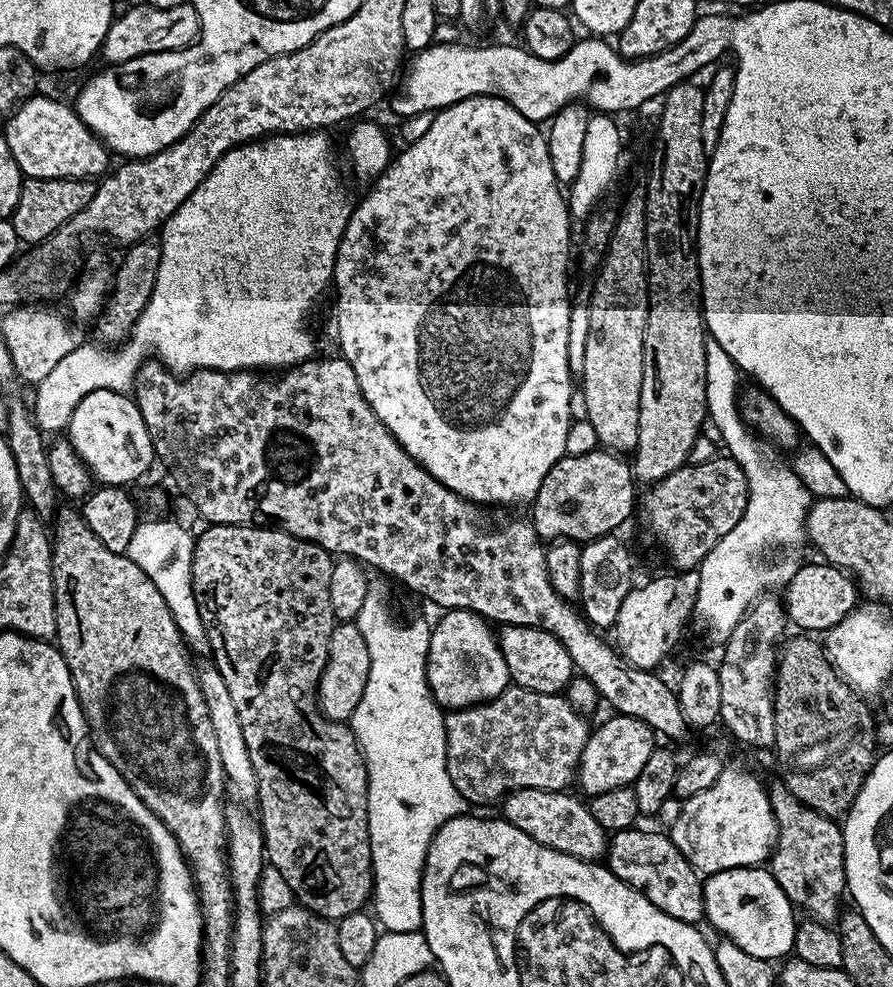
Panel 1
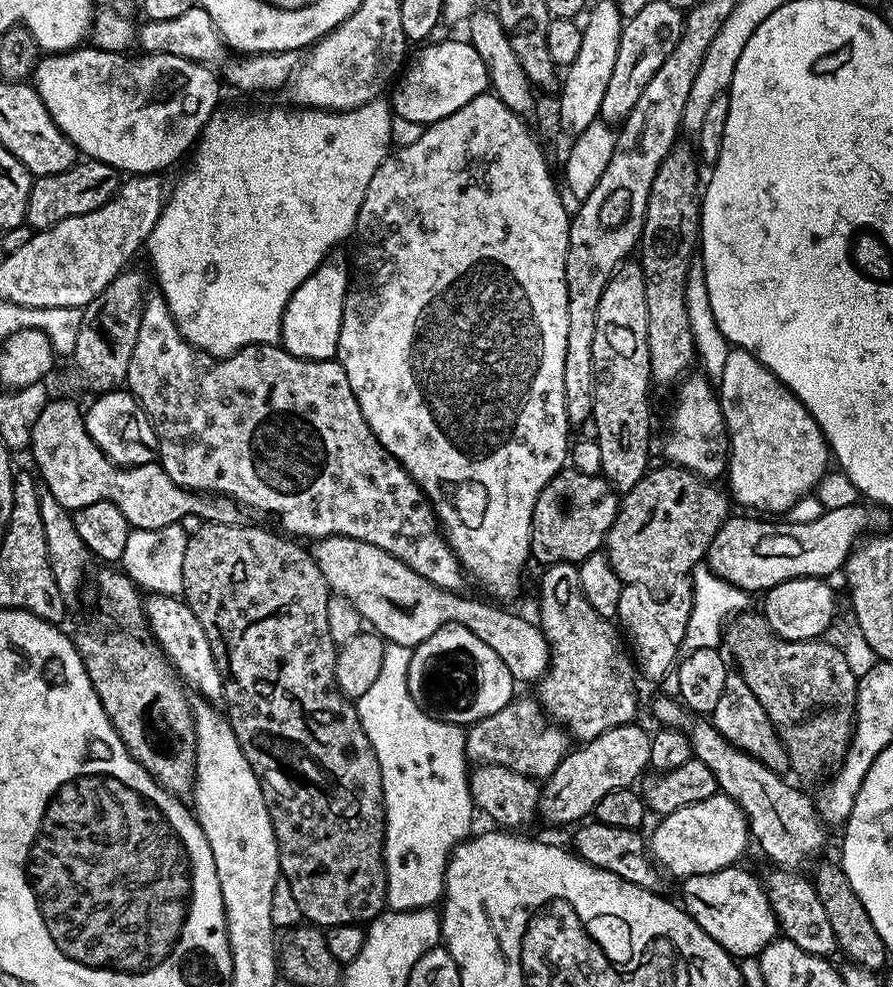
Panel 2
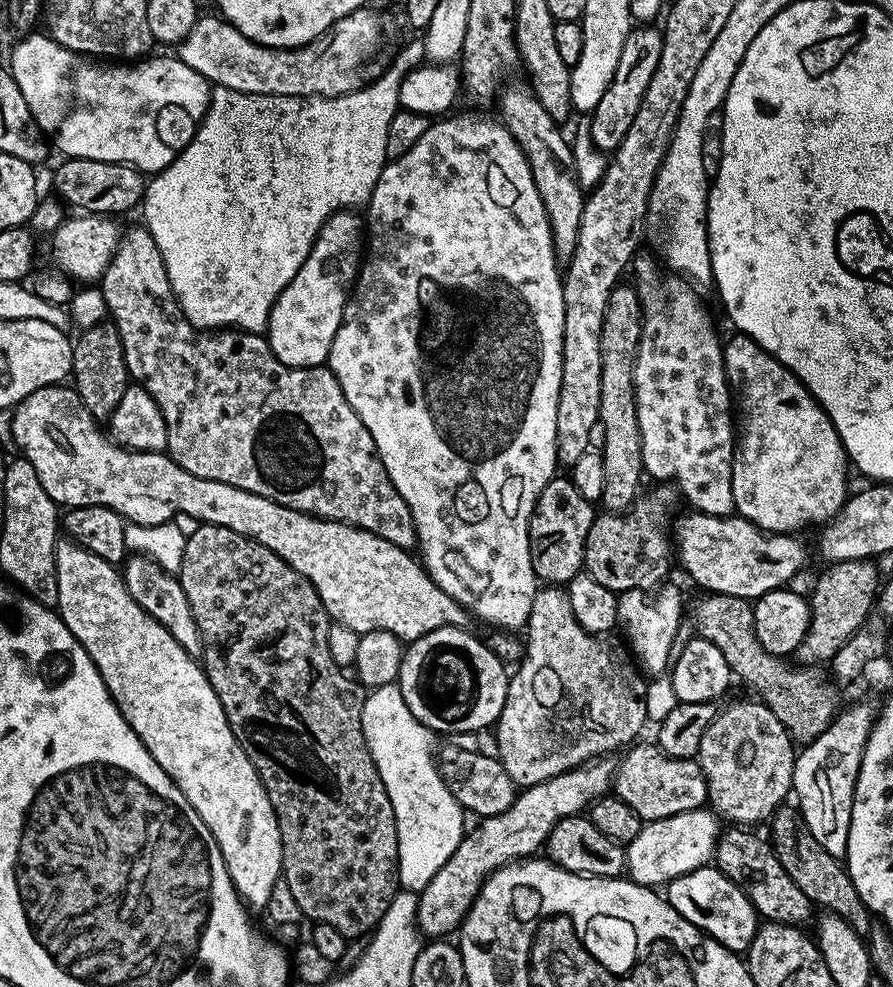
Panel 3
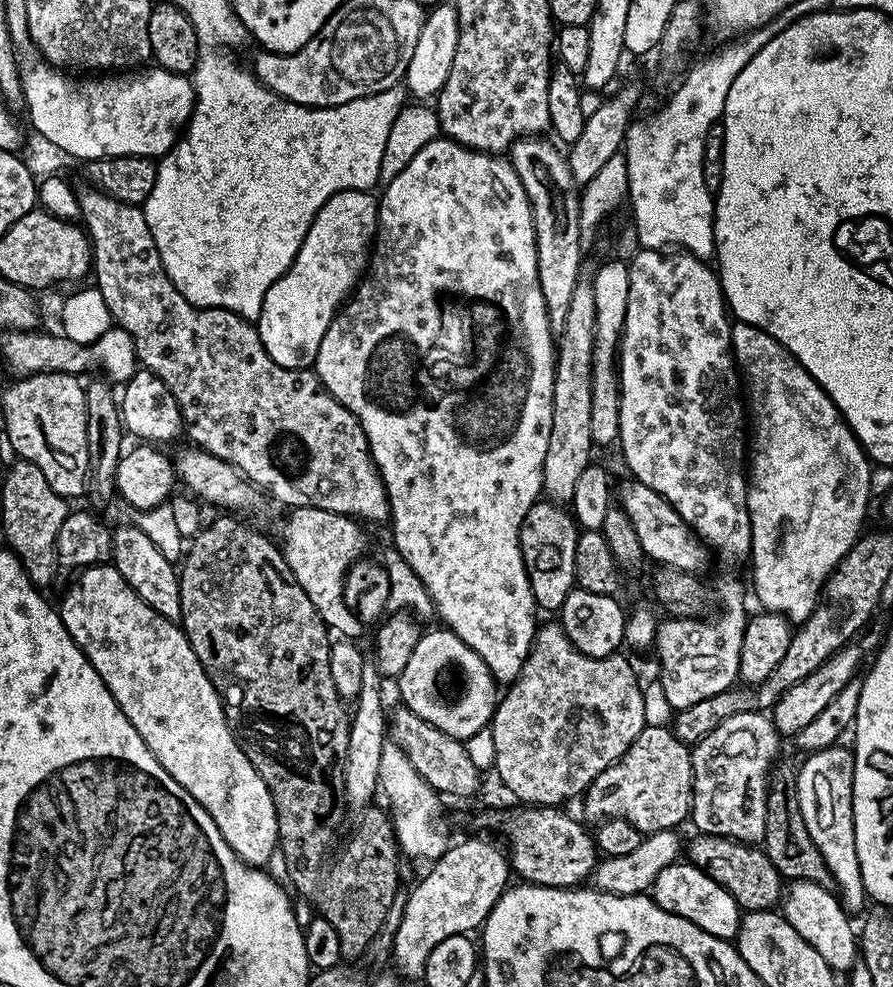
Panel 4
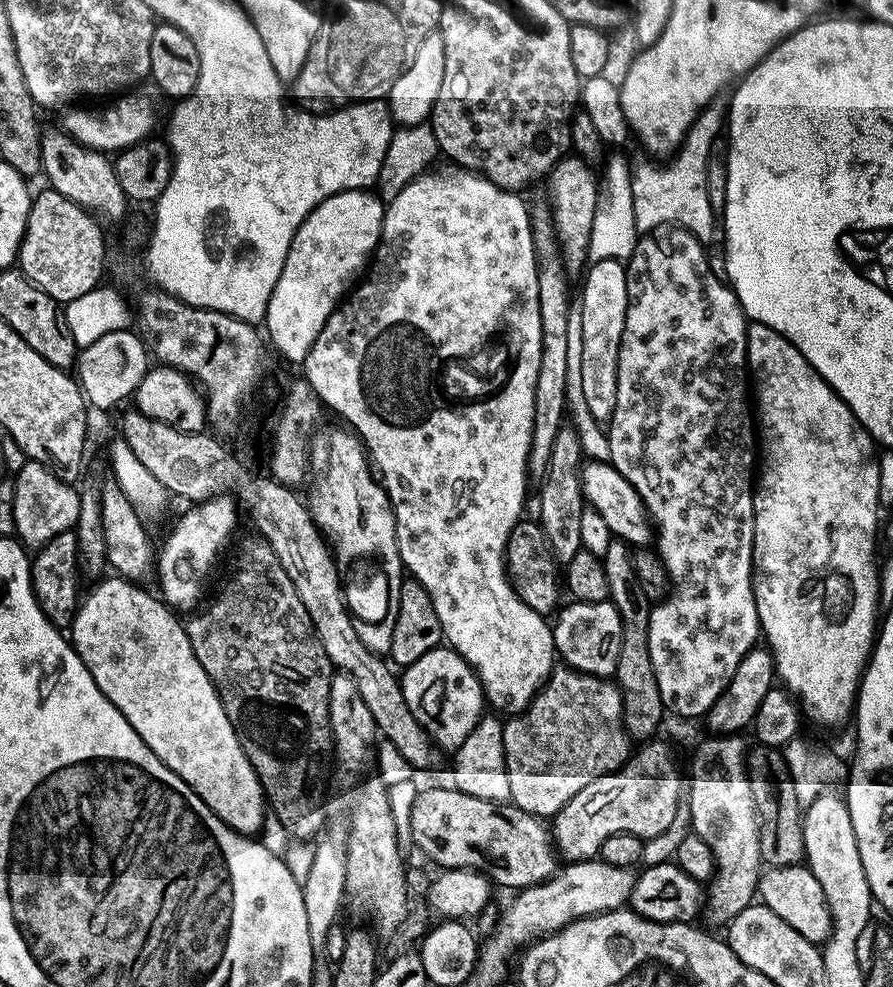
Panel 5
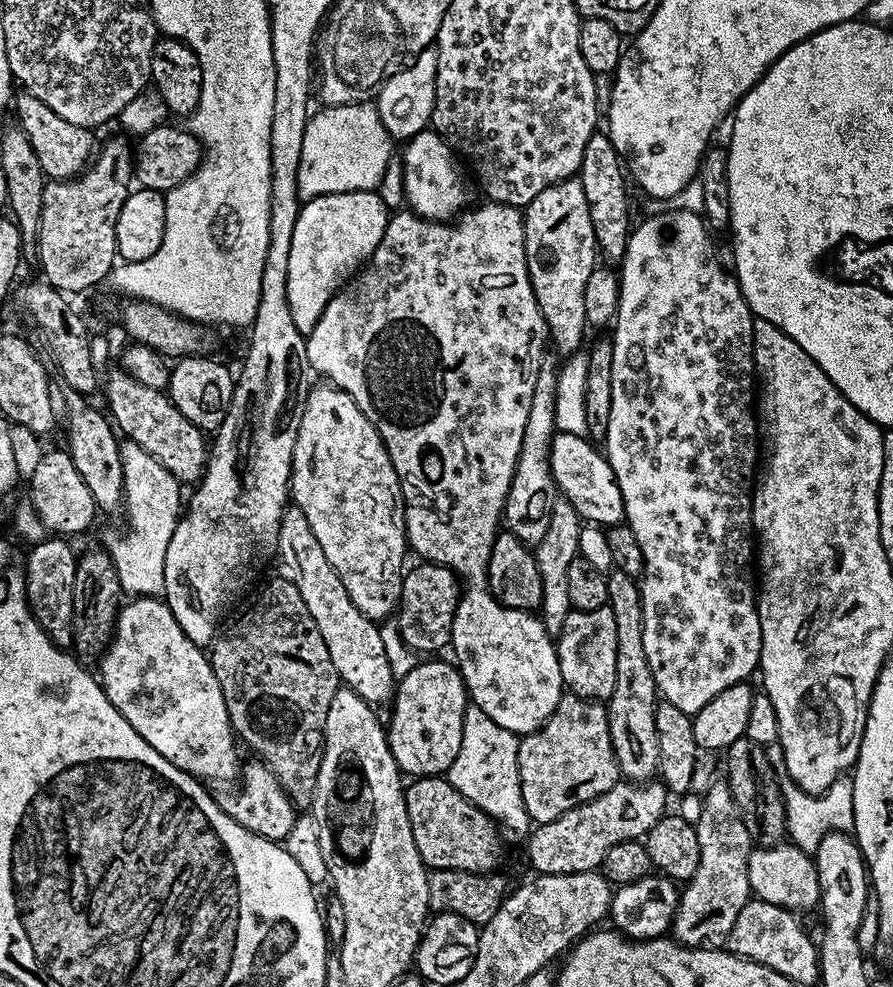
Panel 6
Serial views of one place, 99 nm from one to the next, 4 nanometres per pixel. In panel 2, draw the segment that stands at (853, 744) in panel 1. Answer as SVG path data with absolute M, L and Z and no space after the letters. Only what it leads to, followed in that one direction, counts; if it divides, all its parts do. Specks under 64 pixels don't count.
M745 610L733 615L723 629L723 643L732 651L736 659L738 675L750 686L754 698L762 710L766 710L766 718L774 726L778 738L788 755L788 767L797 772L804 780L820 782L833 770L840 767L848 745L852 743L852 726L856 719L856 682L858 672L852 669L848 656L840 648L827 644L827 639L784 640L766 622L759 611Z

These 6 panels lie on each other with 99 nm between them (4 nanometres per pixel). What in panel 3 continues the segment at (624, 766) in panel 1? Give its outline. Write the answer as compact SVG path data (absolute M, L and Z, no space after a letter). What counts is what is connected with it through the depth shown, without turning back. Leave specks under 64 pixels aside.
M612 758L588 760L578 768L558 774L546 782L523 789L515 802L502 814L485 816L477 828L469 827L464 833L458 850L430 878L421 892L416 911L416 924L421 933L428 938L448 938L464 923L470 906L484 881L500 868L506 867L521 858L532 858L548 843L548 835L562 822L562 818L583 813L593 800L599 800L613 787L617 761Z

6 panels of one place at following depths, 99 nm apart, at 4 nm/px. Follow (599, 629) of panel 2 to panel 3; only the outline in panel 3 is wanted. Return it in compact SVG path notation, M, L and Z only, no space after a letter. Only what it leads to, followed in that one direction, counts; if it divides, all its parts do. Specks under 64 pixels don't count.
M544 586L537 591L527 632L522 659L515 669L517 672L511 673L506 702L494 725L495 755L506 774L510 774L521 789L546 782L588 760L607 757L615 748L627 749L649 723L646 680L638 671L629 649L623 643L611 644L603 635L578 626L578 618L574 618L574 610L570 610L570 598L563 587Z

